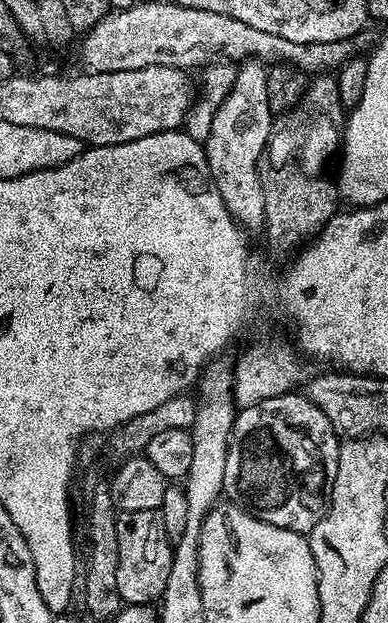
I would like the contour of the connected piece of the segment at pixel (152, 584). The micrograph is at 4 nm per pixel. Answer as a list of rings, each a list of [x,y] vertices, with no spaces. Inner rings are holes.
[[[157,510],[120,512],[118,522],[118,594],[125,605],[155,605],[166,590],[166,577],[172,565],[173,541],[162,526]]]

